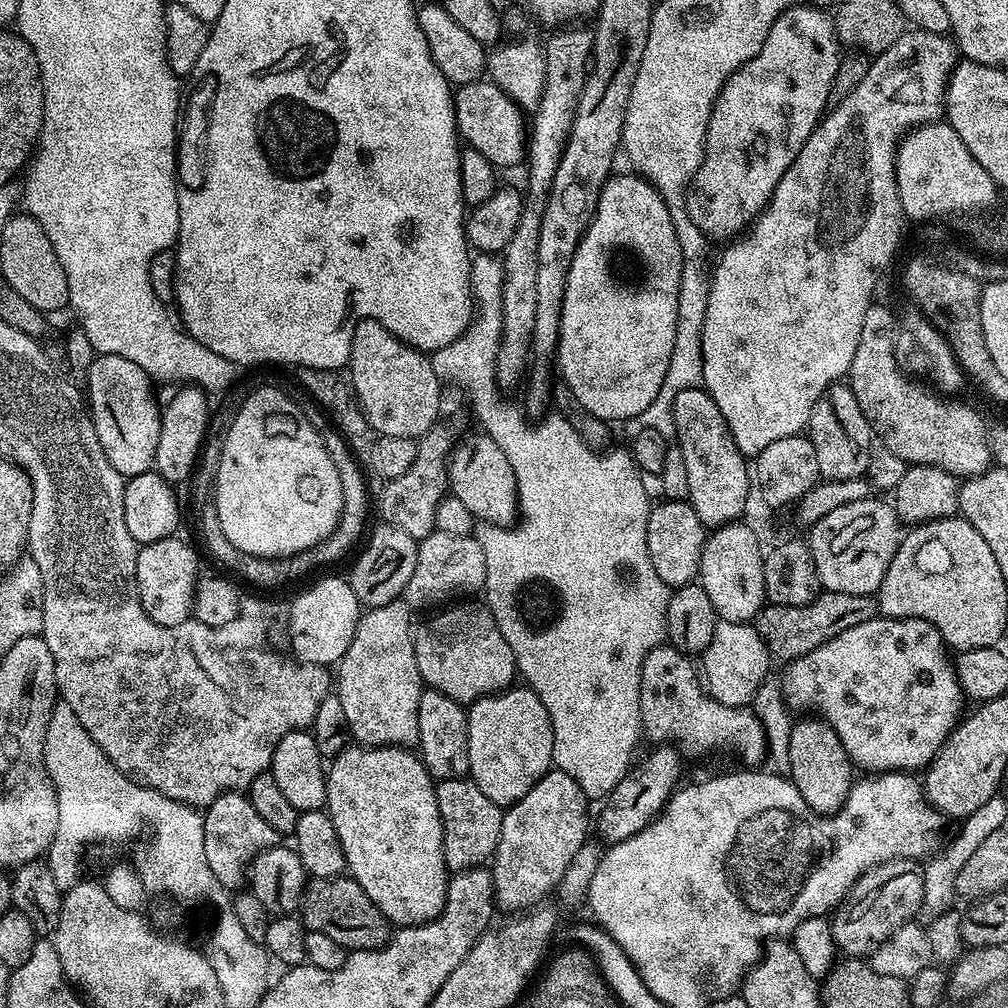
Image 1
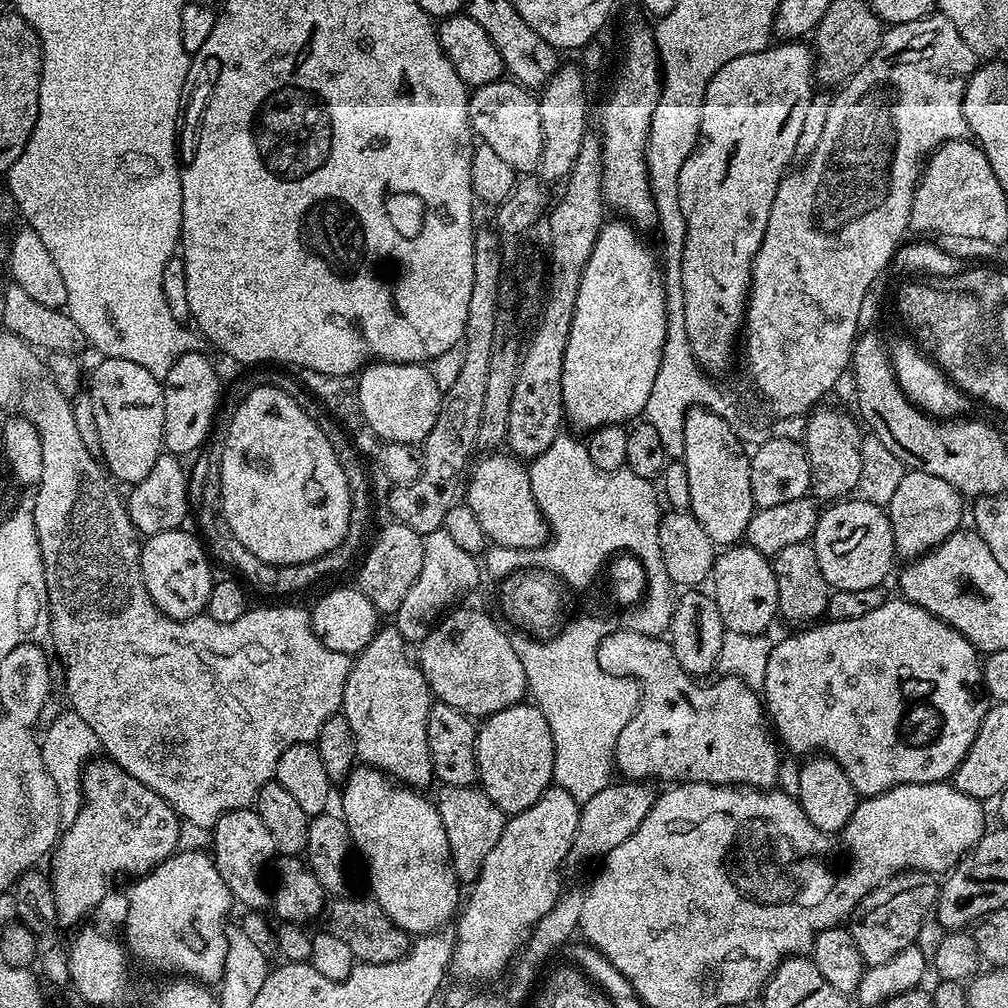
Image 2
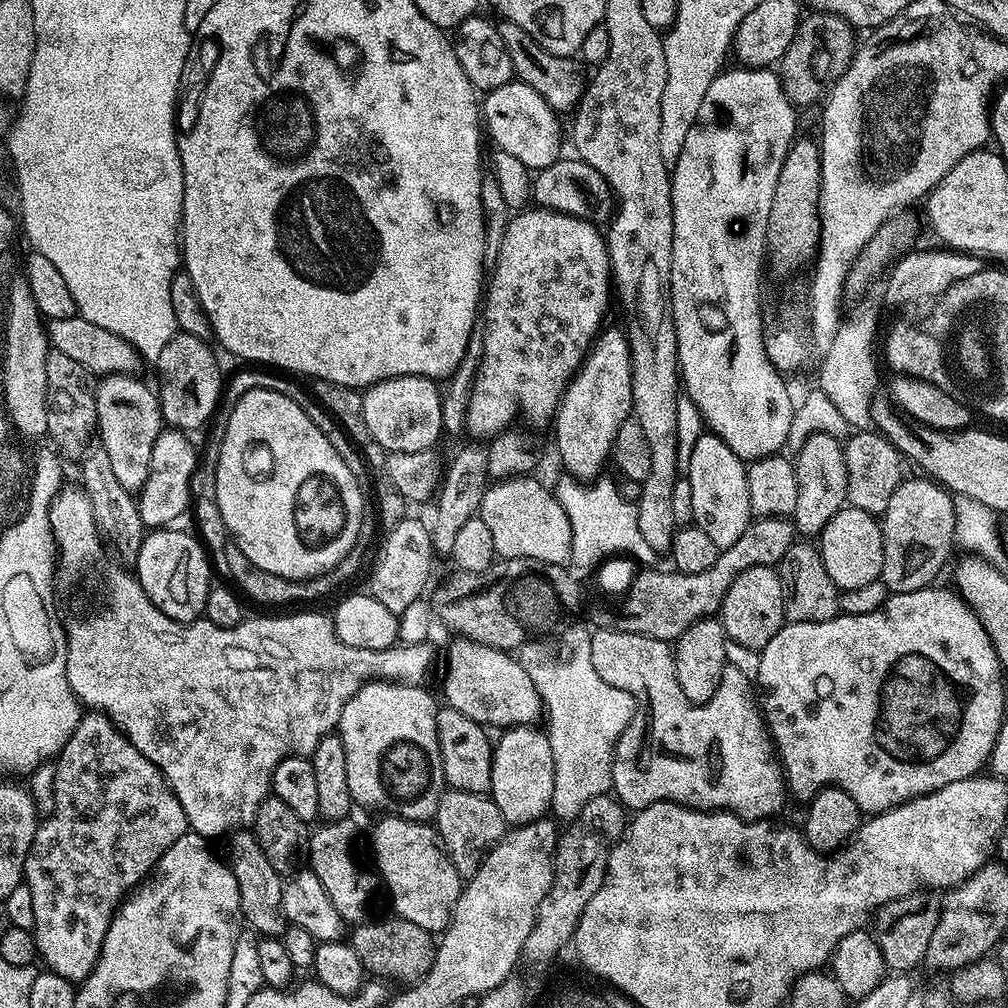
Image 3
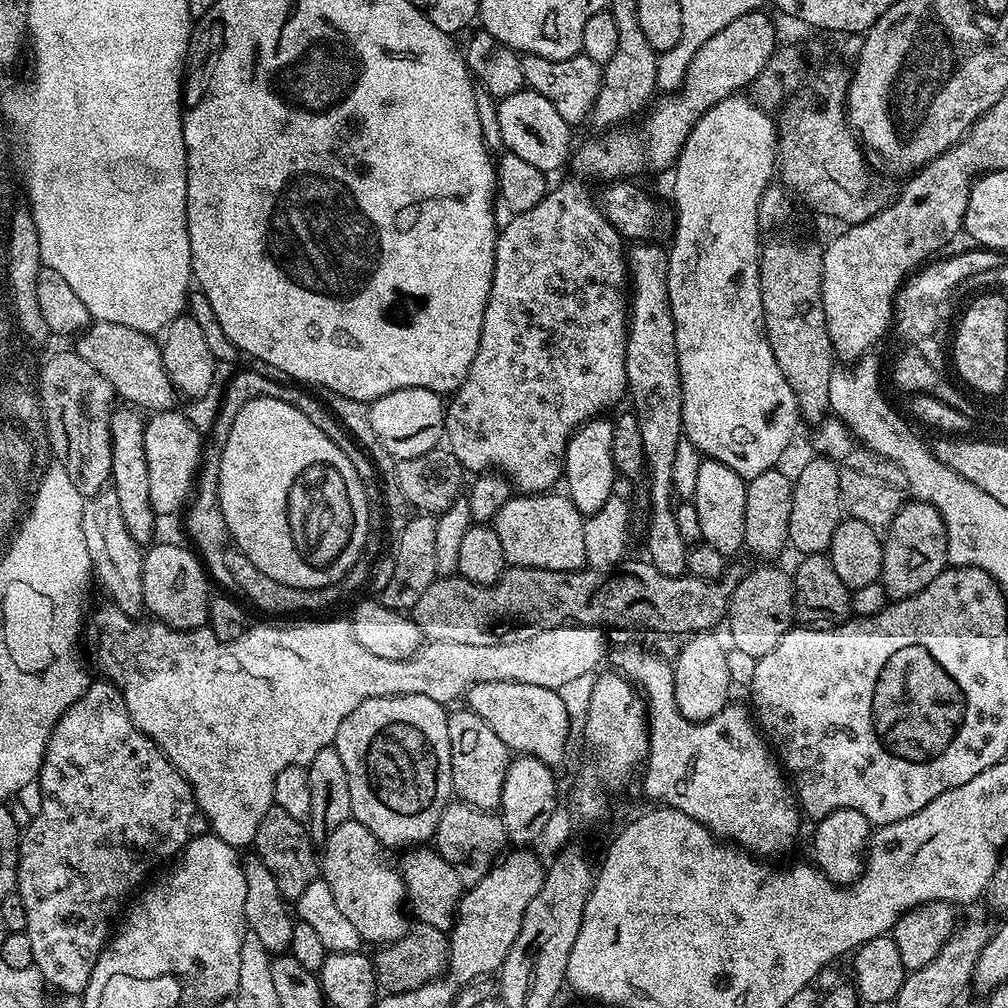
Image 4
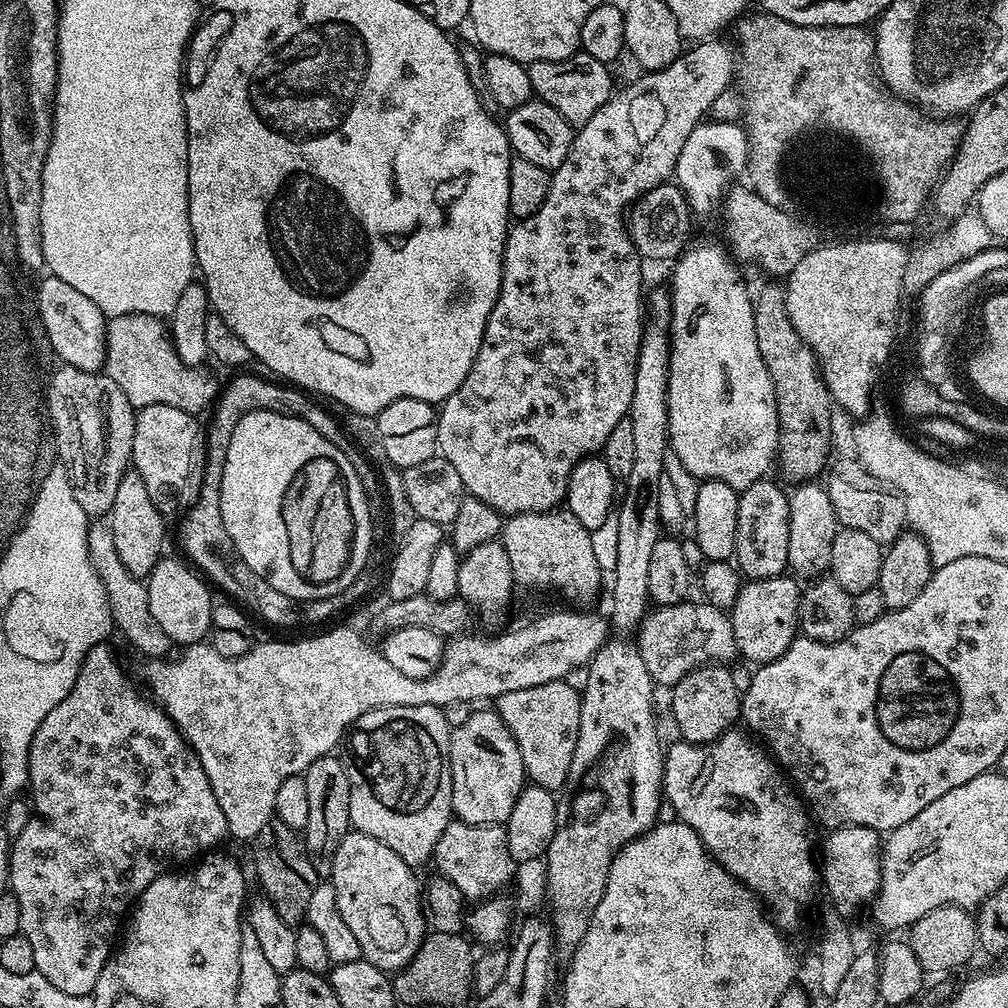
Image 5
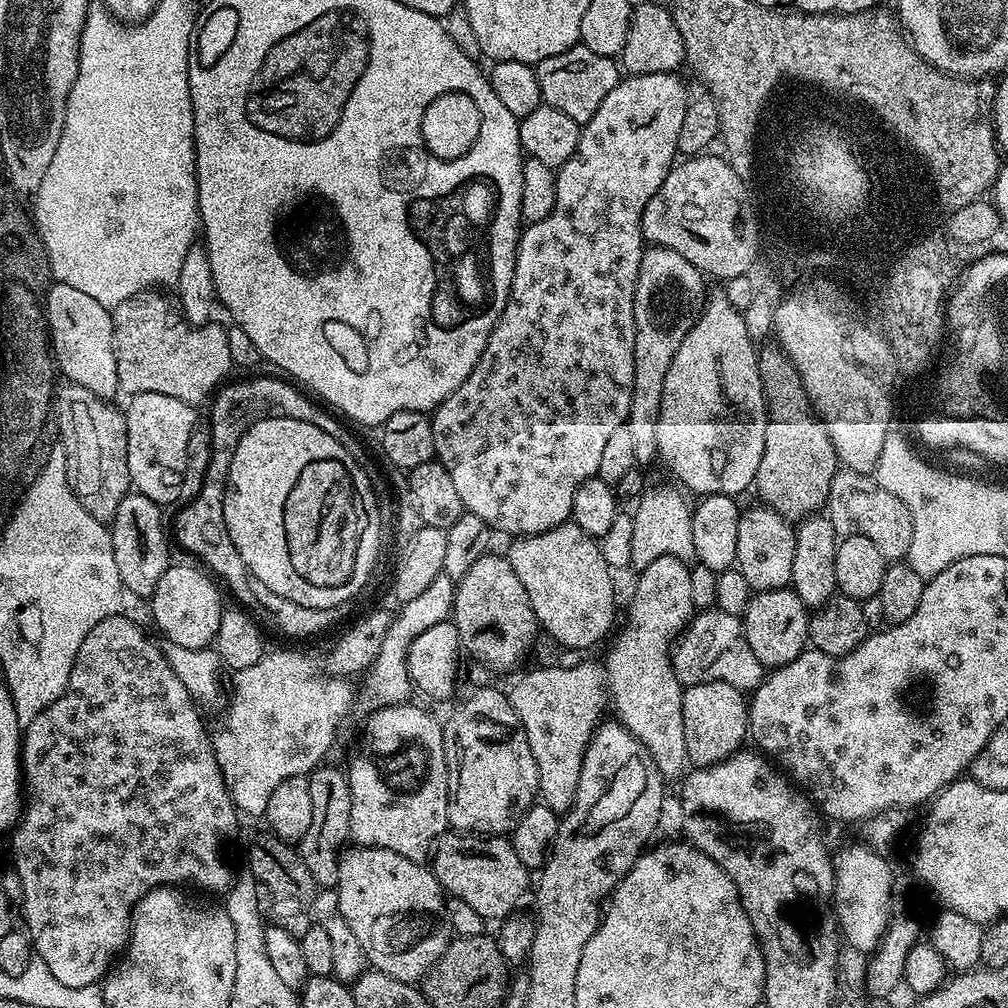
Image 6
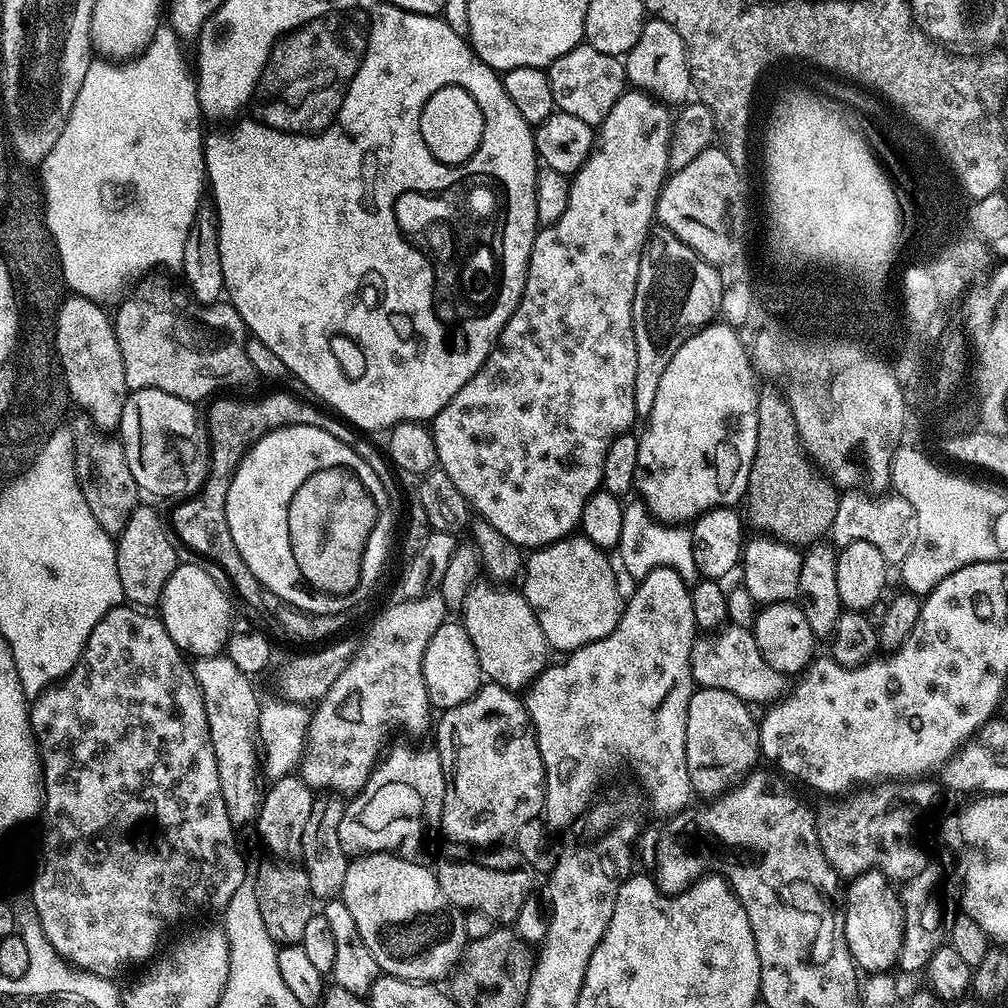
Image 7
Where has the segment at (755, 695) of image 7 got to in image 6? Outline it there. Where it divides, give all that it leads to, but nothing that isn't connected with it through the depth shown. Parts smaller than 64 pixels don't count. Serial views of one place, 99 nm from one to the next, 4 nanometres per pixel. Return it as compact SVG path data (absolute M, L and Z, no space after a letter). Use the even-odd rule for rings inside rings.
M715 606L693 615L687 628L675 641L670 655L674 674L685 686L702 682L726 682L748 694L761 684L766 675L764 664L758 662L754 650L750 650L750 642L746 642L743 619L726 614Z

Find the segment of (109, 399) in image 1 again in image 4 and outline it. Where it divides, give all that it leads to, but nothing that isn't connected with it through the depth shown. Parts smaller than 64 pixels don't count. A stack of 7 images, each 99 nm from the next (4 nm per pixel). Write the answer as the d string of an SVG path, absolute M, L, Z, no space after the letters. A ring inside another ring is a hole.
M132 406L117 407L112 412L109 422L112 435L110 488L118 494L119 508L122 509L126 530L140 546L148 546L153 543L152 531L155 530L156 523L158 523L158 517L150 506L150 470L146 470L146 446L144 445L145 423L145 417Z

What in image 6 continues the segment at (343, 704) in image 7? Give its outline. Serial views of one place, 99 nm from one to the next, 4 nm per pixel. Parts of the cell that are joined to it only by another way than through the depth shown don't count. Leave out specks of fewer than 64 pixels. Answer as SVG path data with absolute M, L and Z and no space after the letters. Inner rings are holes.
M442 574L434 578L434 582L430 582L430 587L423 594L418 594L418 598L399 605L400 614L398 612L393 617L386 638L382 638L382 650L378 650L378 654L366 669L366 675L363 677L365 678L364 692L372 696L373 705L403 704L411 697L408 695L413 695L412 679L408 673L408 651L414 638L418 638L422 630L430 630L430 626L438 626L438 622L451 617L456 597L456 585L457 581Z

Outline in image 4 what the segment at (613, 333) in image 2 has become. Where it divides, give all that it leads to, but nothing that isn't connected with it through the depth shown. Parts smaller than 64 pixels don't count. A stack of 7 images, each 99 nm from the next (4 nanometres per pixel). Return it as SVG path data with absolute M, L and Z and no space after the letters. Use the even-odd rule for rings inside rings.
M597 418L587 420L577 428L570 438L564 455L563 483L568 483L566 495L574 502L580 515L589 518L600 512L606 502L614 494L612 488L618 481L618 473L614 466L614 458L610 454L610 438L612 437L612 420Z

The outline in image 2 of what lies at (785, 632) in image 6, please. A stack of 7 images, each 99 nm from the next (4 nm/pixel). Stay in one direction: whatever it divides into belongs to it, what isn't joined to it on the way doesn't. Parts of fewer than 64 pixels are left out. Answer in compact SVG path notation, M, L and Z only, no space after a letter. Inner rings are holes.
M747 546L725 547L716 557L710 580L716 583L714 599L727 631L758 636L769 631L772 619L778 616L778 582L769 557Z

